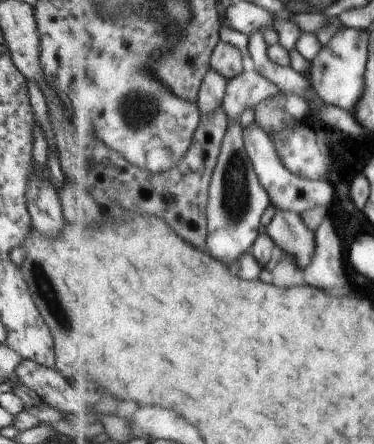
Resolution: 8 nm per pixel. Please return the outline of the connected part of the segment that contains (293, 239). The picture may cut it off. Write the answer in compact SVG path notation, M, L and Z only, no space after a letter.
M276 208L266 232L278 251L287 252L295 258L299 269L305 271L311 264L315 256L315 233L303 224L300 214Z

